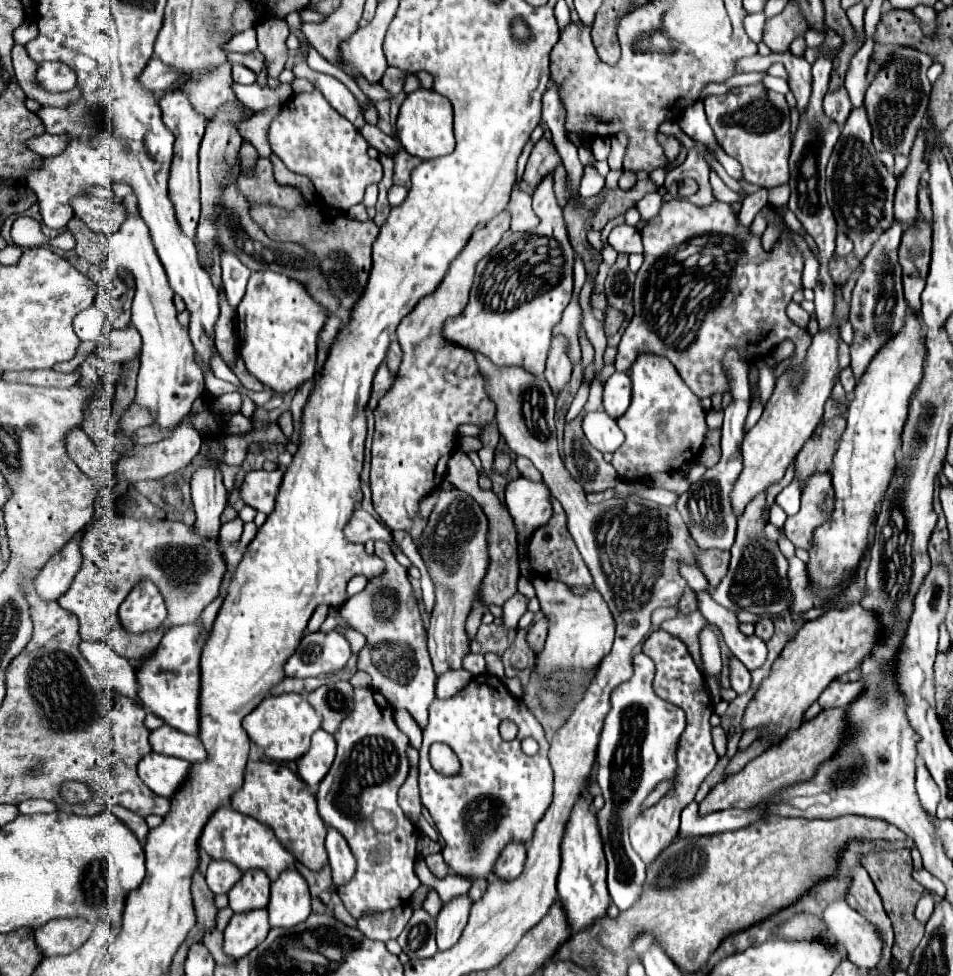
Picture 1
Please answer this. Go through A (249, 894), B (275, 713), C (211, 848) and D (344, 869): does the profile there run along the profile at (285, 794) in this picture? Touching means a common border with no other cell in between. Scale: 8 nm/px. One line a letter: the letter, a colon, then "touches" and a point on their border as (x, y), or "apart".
A: apart
B: touches (274, 761)
C: touches (264, 825)
D: touches (324, 844)

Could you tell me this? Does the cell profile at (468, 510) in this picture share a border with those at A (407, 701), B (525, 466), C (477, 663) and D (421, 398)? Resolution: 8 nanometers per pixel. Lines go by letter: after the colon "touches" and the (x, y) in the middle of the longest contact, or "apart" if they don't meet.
A: touches (429, 654)
B: apart
C: touches (463, 658)
D: touches (423, 533)

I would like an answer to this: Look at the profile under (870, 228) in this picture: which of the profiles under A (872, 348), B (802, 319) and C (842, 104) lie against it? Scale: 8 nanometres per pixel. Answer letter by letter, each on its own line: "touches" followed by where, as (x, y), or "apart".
A: touches (878, 239)
B: apart
C: touches (847, 117)

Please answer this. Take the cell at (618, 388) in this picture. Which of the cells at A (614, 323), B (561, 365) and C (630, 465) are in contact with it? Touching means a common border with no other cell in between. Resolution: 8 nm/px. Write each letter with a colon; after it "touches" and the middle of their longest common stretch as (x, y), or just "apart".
A: apart
B: apart
C: touches (631, 396)

